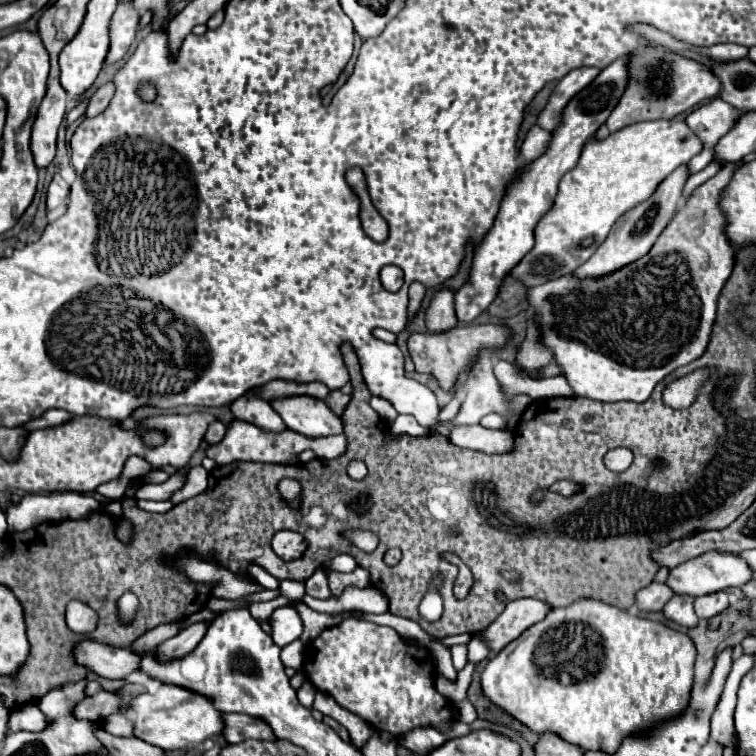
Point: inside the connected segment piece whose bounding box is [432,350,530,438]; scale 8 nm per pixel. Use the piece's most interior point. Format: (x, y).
(483, 395)

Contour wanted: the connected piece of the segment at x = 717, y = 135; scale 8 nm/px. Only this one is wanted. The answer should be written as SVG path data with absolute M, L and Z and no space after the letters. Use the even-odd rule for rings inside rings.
M714 98L712 102L696 108L686 116L686 124L704 142L704 150L688 163L688 174L700 172L712 162L714 142L718 142L728 130L732 130L740 116L742 116L740 110L724 102L722 98Z

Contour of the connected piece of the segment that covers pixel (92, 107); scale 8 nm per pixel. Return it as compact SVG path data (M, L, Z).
M108 82L104 86L100 86L88 100L88 106L86 106L86 118L94 118L98 114L102 114L110 102L110 98L114 96L114 84Z

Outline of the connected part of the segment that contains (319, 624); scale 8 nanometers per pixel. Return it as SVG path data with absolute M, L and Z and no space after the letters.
M296 602L294 604L302 624L304 624L304 632L300 636L300 640L306 644L306 642L312 642L324 628L332 628L336 624L340 624L342 620L346 620L348 616L354 614L354 610L350 612L340 612L340 614L322 614L322 612L314 612L310 610L304 602Z

